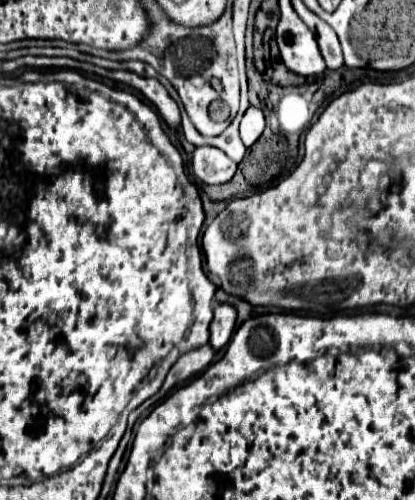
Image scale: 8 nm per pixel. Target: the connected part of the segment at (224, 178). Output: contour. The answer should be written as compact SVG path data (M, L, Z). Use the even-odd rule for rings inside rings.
M196 147L192 171L206 185L222 185L234 177L236 163L216 147Z

